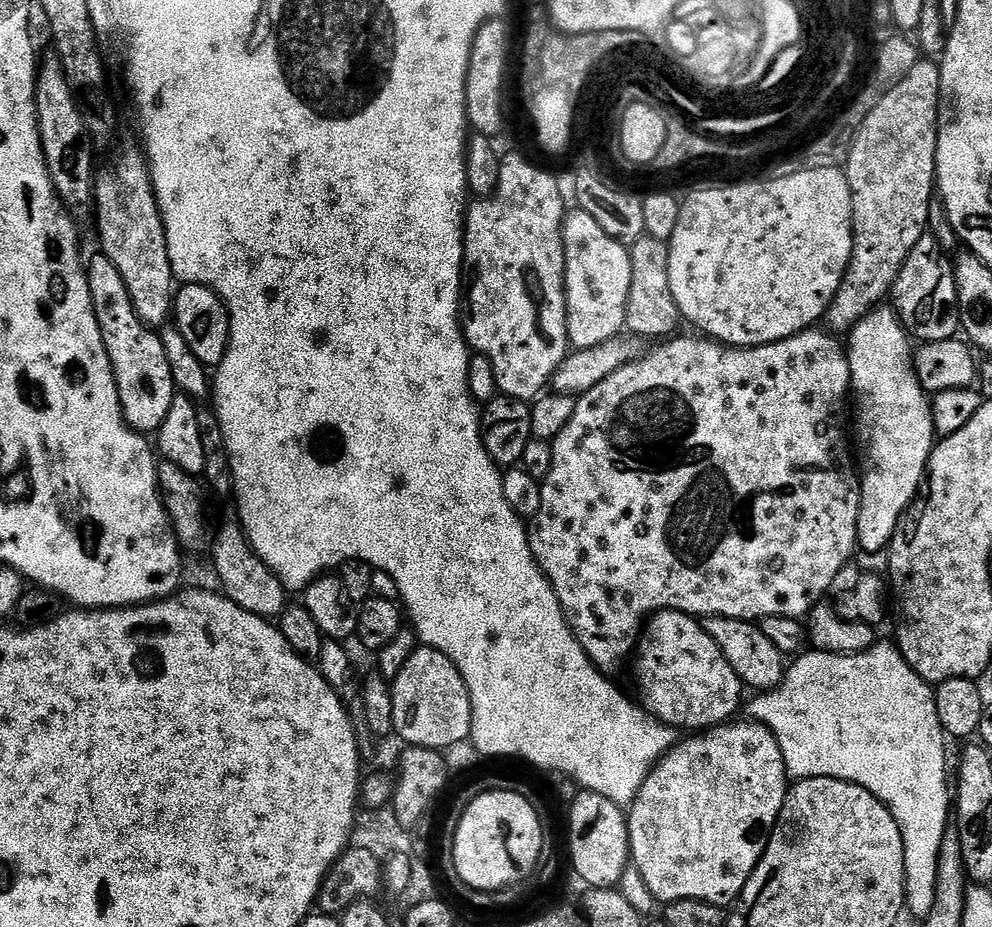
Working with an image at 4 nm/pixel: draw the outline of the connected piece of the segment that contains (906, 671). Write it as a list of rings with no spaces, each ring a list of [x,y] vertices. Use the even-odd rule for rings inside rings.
[[[888,644],[846,653],[811,650],[805,656],[797,655],[797,660],[787,665],[779,687],[756,696],[751,719],[771,732],[780,747],[785,769],[791,775],[793,772],[793,777],[801,780],[838,778],[862,786],[886,805],[899,827],[912,828],[920,816],[932,816],[932,836],[928,836],[928,844],[916,844],[920,832],[908,832],[912,860],[904,861],[912,864],[912,880],[920,884],[920,876],[932,876],[932,864],[938,866],[941,852],[936,849],[936,836],[941,835],[936,828],[940,828],[940,816],[950,816],[946,800],[948,784],[944,781],[946,736],[936,713],[933,689],[904,661],[899,651]],[[916,848],[924,848],[920,860],[916,860]]]

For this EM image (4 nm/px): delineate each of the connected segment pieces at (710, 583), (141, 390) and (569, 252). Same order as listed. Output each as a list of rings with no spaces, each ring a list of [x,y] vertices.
[[[816,331],[797,332],[788,340],[755,348],[725,346],[708,338],[672,338],[649,356],[641,355],[622,366],[575,401],[572,416],[551,441],[552,465],[539,485],[540,517],[530,543],[532,556],[552,583],[572,633],[597,668],[618,667],[632,648],[631,642],[624,639],[639,626],[640,619],[642,624],[649,614],[661,610],[675,610],[693,618],[721,616],[751,622],[807,617],[819,601],[820,592],[827,593],[835,576],[853,559],[852,548],[857,547],[854,500],[848,497],[848,480],[840,457],[844,452],[840,415],[850,396],[851,370],[845,345],[827,331]]]
[[[97,254],[92,264],[90,260],[86,271],[104,348],[112,363],[112,372],[116,375],[124,421],[138,433],[155,433],[162,426],[166,414],[170,414],[170,406],[178,394],[176,379],[172,376],[172,367],[166,358],[164,341],[140,321],[126,290],[126,282],[122,282],[122,274],[118,274],[107,256]]]
[[[569,211],[560,229],[564,242],[564,304],[568,308],[568,339],[576,342],[588,336],[587,347],[593,348],[621,335],[626,324],[626,309],[632,290],[633,257],[621,241],[612,236],[590,214]]]

